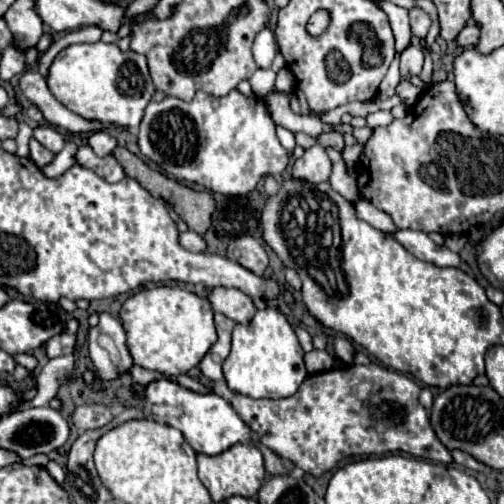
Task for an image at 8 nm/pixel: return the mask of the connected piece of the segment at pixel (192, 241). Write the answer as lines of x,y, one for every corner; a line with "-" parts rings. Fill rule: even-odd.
188,230
188,232
184,232
184,234
180,236
180,244
182,244
186,250
190,250
190,252
204,252
204,250
206,250
206,248
204,248
204,238
202,238
200,234
192,232
192,230

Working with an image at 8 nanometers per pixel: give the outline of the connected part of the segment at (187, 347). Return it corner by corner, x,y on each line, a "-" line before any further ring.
158,286
130,296
120,308
120,320
126,330
128,350
134,364
156,370
164,376
180,376
194,368
216,342
212,322
214,310
206,298
200,298
178,286

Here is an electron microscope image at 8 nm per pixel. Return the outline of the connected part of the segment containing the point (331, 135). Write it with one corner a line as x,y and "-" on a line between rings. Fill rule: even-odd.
328,132
328,134
322,134
320,138
318,138
318,144
322,144
324,148
326,146
332,146
332,148
336,148
338,152
342,152
344,150
344,136
340,134
340,132

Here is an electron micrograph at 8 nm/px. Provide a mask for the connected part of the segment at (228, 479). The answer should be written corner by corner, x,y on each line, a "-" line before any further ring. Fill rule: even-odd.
236,444
218,456
198,454
198,476
208,488
210,498
214,502
226,502
232,496
244,496
244,498
256,496
266,480
266,468
264,468
264,458
256,446

